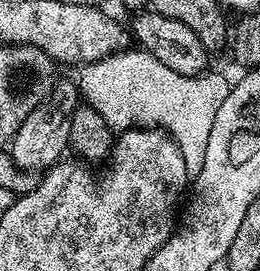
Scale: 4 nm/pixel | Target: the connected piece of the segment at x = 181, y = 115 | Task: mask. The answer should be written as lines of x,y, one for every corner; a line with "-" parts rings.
130,47
120,53
113,53
89,65
80,66
79,93
84,104
90,105
115,131
124,131
134,127
152,127
161,129
172,137
173,142
183,151
183,163
187,163
187,171
197,174
203,167
203,151
207,151
207,139
211,136
211,126
215,123
215,115
219,115
219,107
223,107
223,99
227,99
231,88
230,78
220,77
212,71
199,77
179,75
179,71
171,71
164,63
159,63
151,54
140,47

